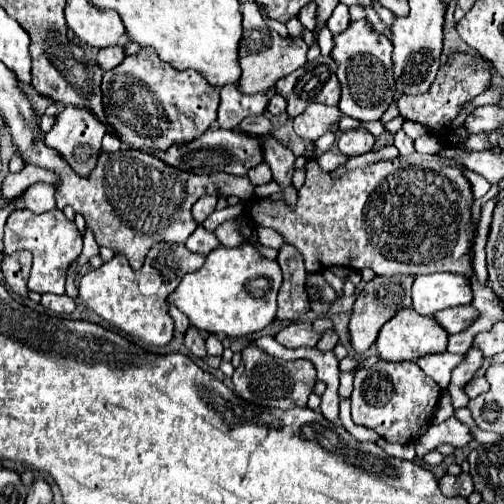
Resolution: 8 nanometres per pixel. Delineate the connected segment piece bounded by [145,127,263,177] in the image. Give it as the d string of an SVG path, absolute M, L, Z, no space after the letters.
M221 127L209 129L199 139L183 143L181 147L169 147L169 151L145 151L145 153L155 155L157 159L161 159L163 163L169 163L171 167L177 167L177 169L189 171L189 173L197 173L197 175L209 175L209 173L225 171L229 175L241 177L241 175L247 175L247 171L251 167L255 167L257 163L263 161L261 141L257 137L245 135L241 131L227 131Z

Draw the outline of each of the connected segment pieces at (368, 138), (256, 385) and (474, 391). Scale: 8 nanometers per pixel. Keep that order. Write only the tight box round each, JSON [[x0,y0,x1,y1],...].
[[337,127,375,157],[233,343,317,409],[465,377,489,399]]

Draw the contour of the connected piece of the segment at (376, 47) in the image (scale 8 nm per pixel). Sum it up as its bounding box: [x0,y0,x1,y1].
[331,19,395,121]

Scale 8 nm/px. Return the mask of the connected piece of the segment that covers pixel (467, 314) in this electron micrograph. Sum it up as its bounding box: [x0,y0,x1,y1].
[435,305,479,333]

